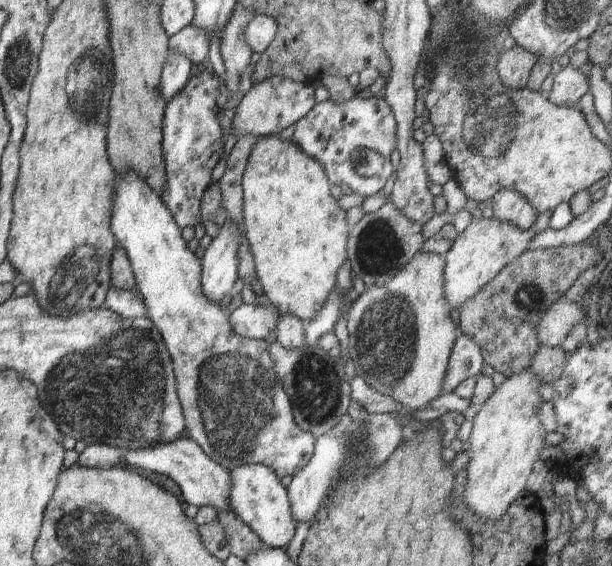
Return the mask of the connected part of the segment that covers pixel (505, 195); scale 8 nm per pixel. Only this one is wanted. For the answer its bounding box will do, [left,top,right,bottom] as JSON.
[493,189,537,230]

